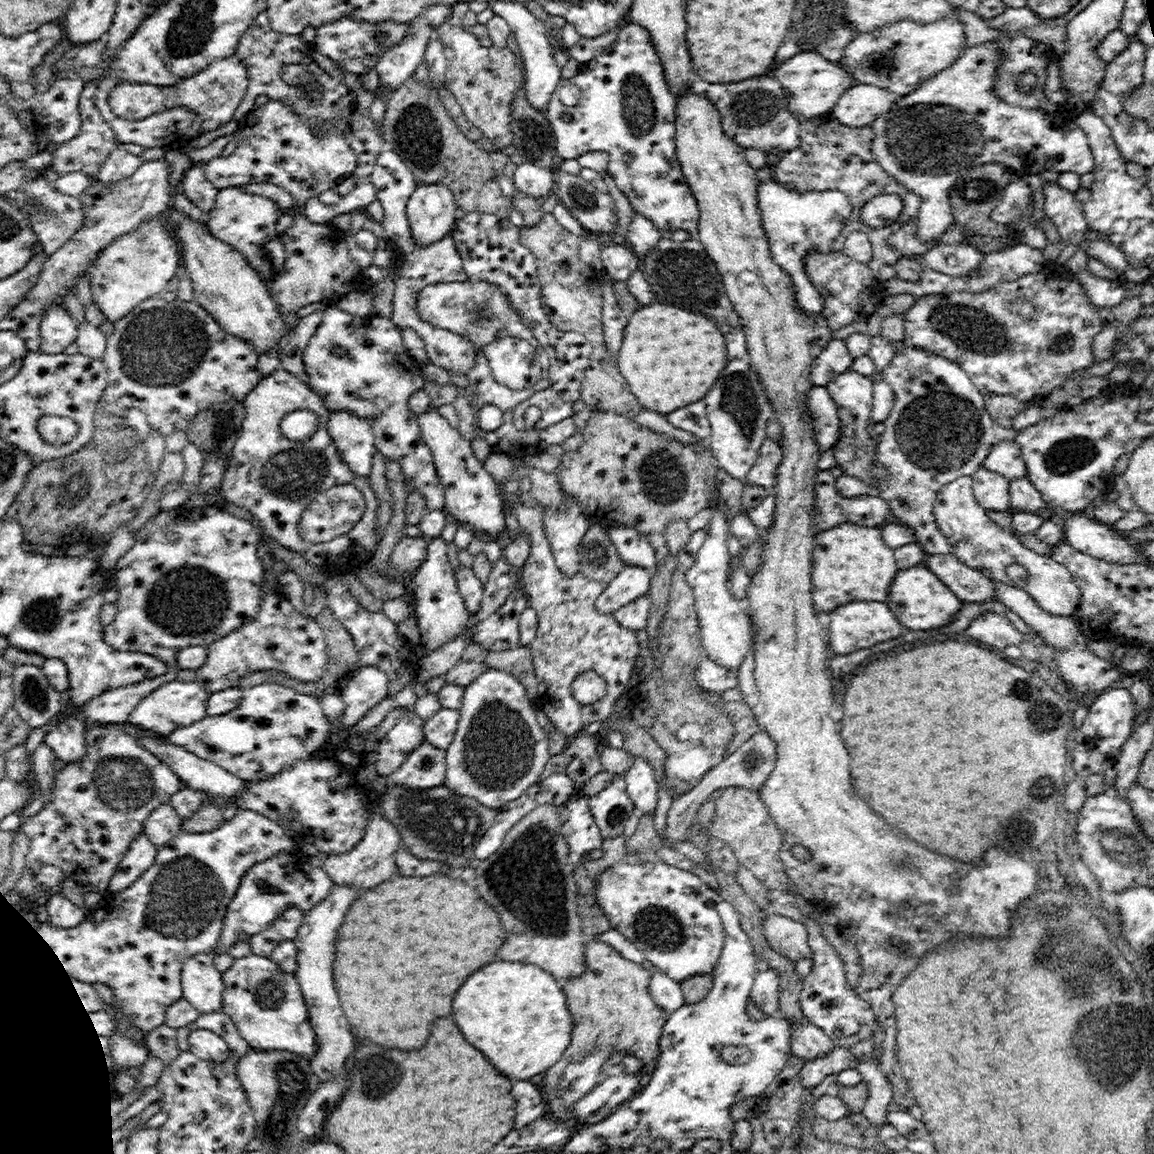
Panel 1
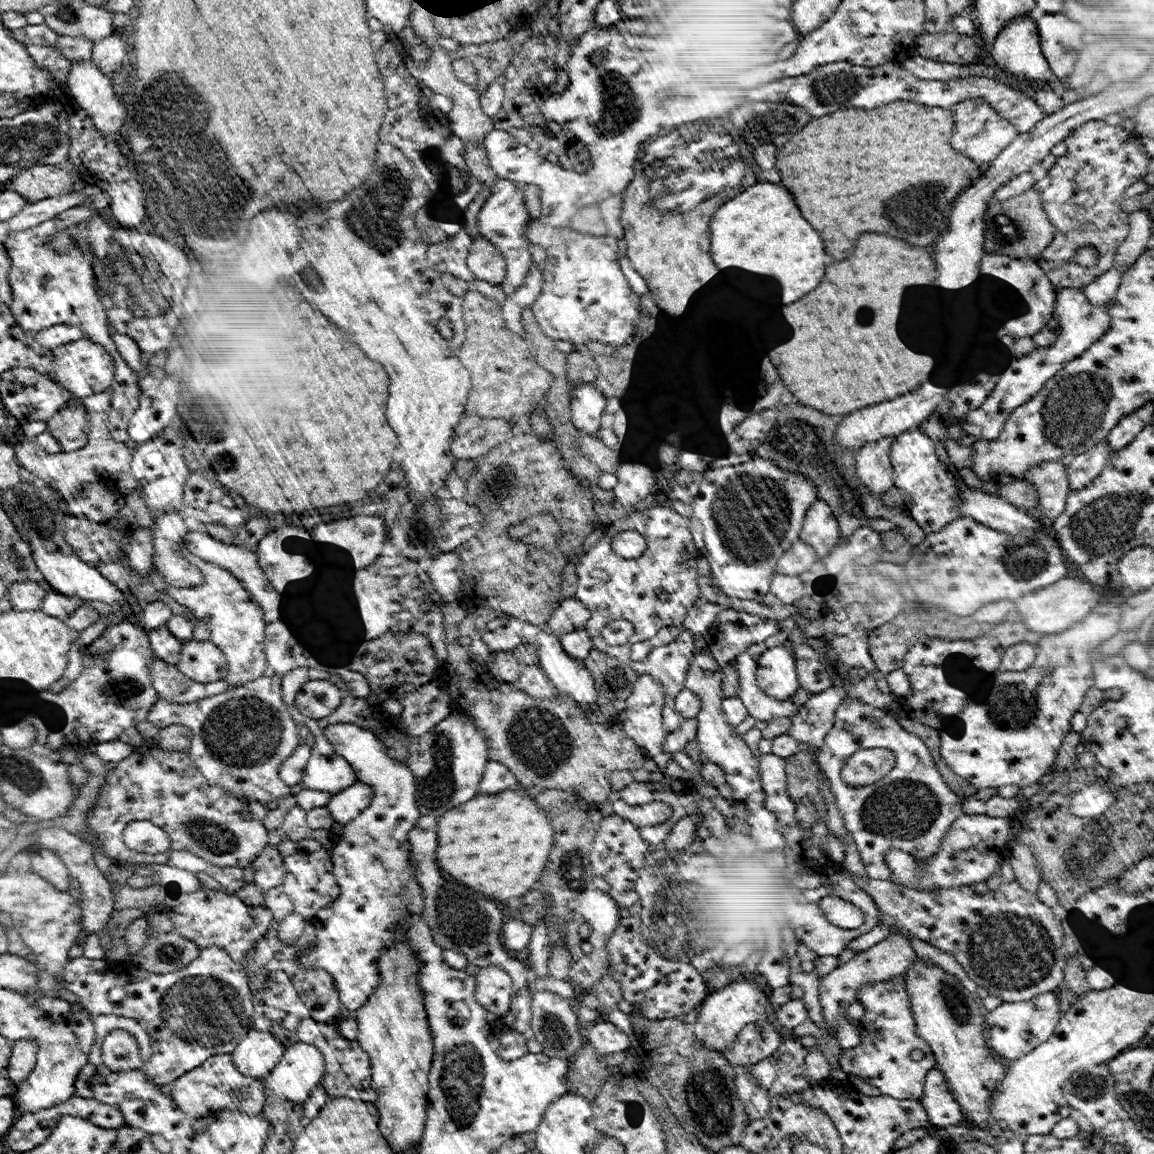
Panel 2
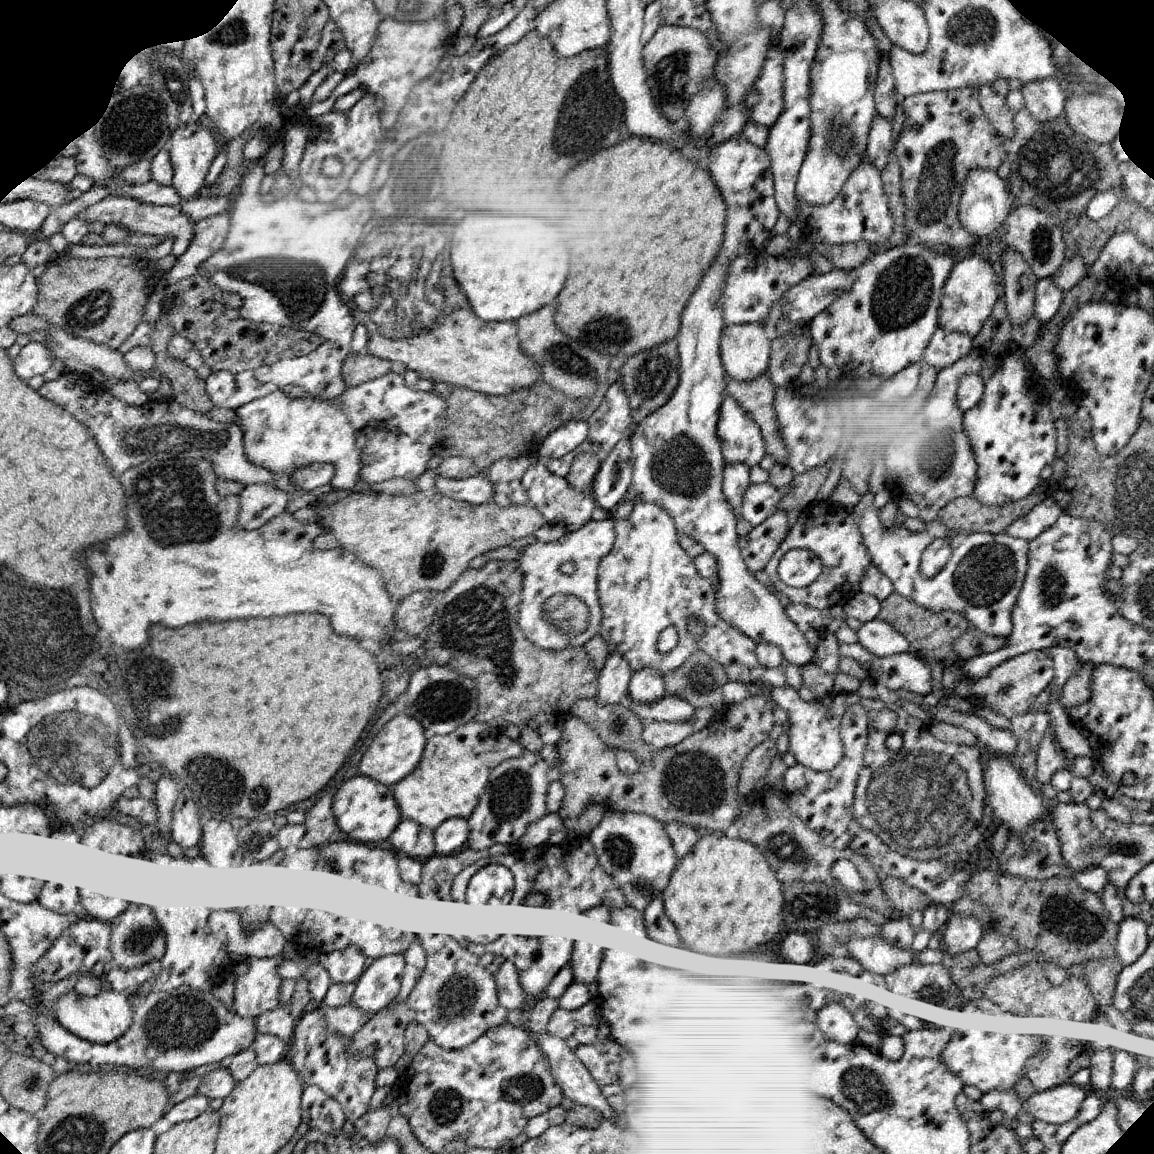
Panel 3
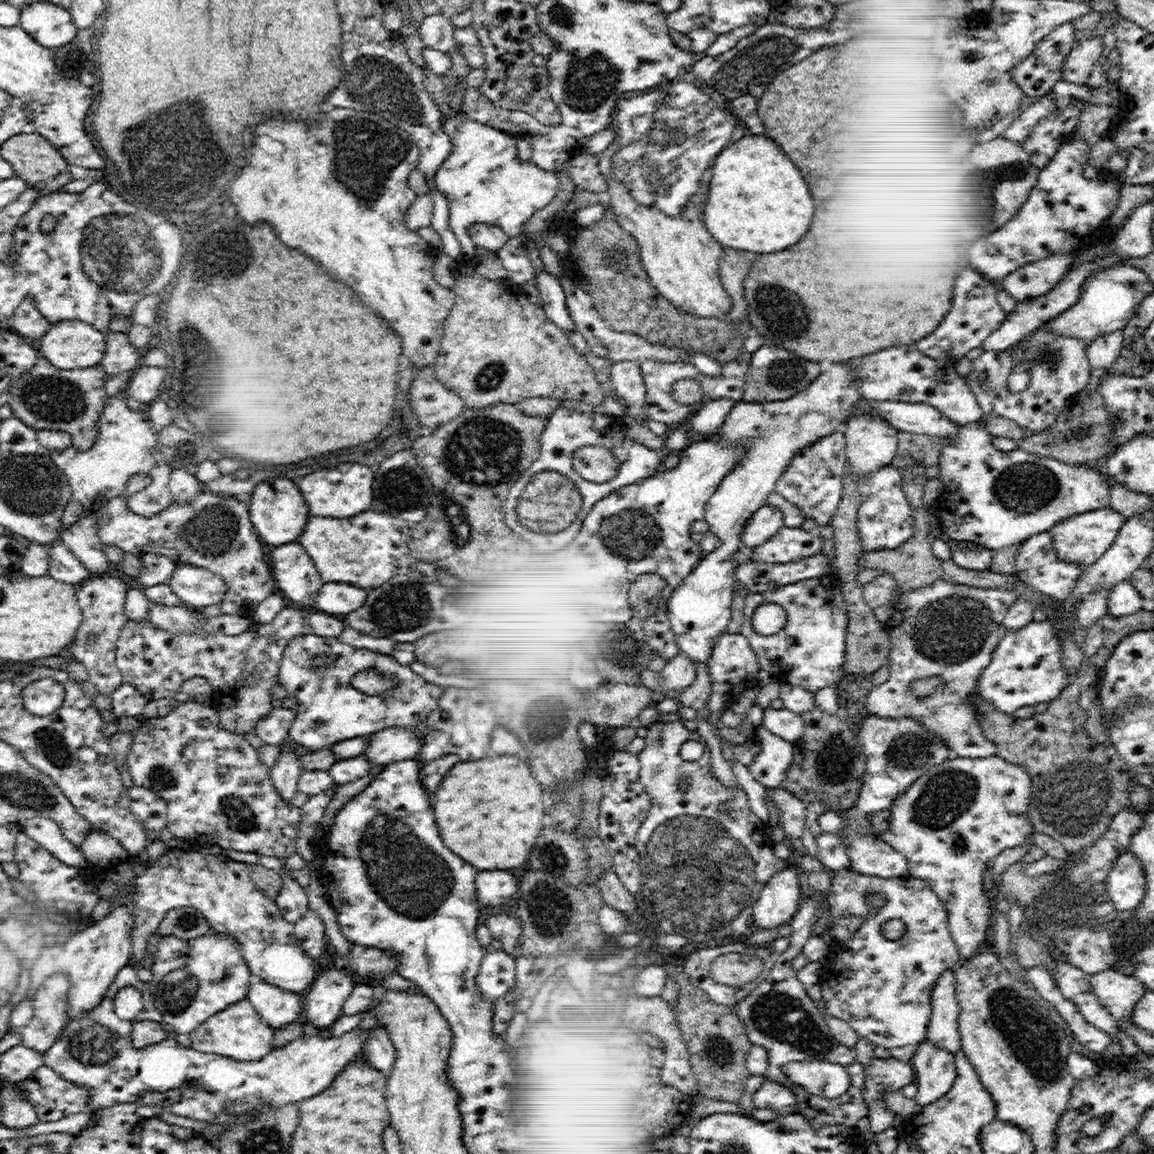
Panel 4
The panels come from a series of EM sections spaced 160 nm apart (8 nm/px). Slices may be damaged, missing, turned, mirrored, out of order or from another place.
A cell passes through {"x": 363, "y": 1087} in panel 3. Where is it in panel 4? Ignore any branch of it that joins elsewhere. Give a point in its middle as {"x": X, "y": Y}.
{"x": 102, "y": 597}

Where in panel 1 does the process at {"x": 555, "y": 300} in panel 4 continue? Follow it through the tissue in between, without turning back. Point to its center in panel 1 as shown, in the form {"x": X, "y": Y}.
{"x": 640, "y": 784}

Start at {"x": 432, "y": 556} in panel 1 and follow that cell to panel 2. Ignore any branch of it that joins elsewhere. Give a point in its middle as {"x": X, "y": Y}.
{"x": 776, "y": 675}

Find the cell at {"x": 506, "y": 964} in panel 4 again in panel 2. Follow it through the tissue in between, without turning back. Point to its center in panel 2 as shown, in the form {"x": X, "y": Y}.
{"x": 494, "y": 987}

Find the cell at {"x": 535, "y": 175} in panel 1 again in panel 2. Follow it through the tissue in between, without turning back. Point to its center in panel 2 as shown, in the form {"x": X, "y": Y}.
{"x": 604, "y": 1036}

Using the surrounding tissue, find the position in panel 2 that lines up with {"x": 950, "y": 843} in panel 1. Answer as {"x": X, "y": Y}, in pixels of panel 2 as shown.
{"x": 311, "y": 321}

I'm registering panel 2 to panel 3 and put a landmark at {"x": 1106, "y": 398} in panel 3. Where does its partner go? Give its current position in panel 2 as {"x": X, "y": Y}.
{"x": 1110, "y": 767}

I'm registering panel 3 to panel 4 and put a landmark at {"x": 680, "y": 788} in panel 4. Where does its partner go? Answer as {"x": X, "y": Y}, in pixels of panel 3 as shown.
{"x": 848, "y": 751}

